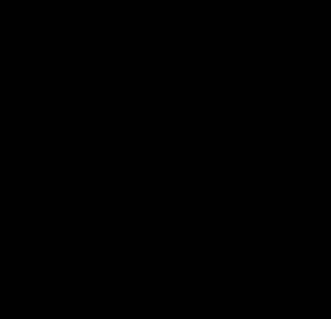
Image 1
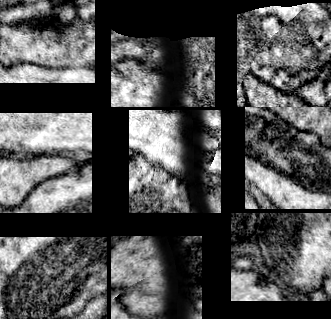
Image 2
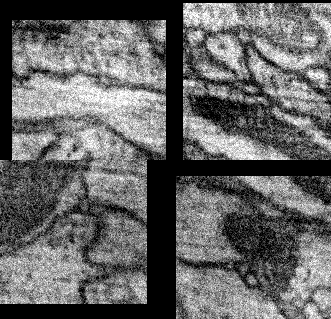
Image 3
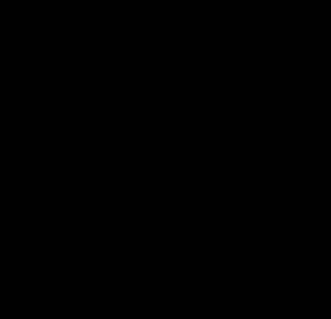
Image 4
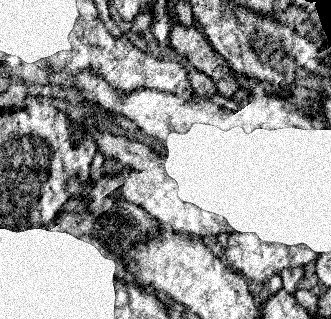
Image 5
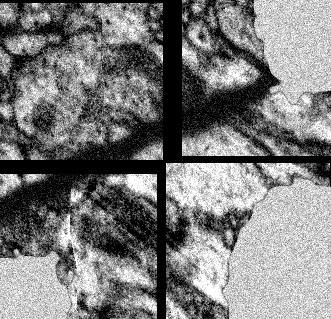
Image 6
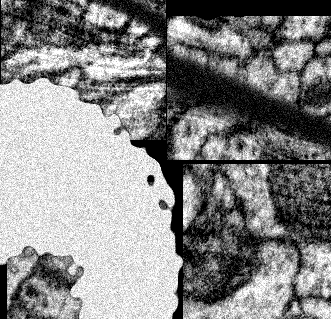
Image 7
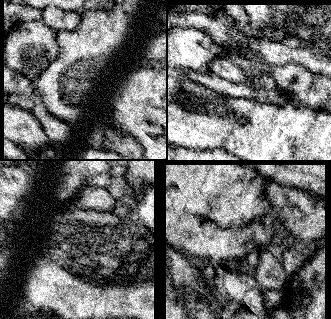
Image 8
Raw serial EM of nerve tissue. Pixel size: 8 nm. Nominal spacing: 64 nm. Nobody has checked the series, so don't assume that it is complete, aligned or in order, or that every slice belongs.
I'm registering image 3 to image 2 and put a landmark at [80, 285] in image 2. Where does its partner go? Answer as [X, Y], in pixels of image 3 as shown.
[48, 203]

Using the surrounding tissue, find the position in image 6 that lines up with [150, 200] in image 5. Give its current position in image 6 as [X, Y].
[147, 189]

